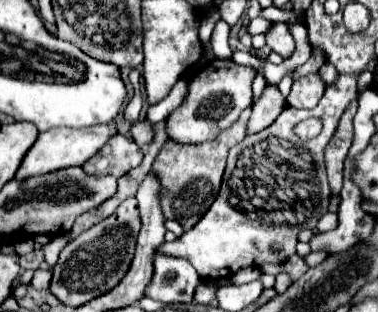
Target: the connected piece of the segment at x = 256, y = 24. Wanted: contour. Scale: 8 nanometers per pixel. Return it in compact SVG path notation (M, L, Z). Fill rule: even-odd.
M252 19L252 21L248 23L248 33L250 33L250 35L266 33L270 27L272 27L272 21L266 21L266 19Z

